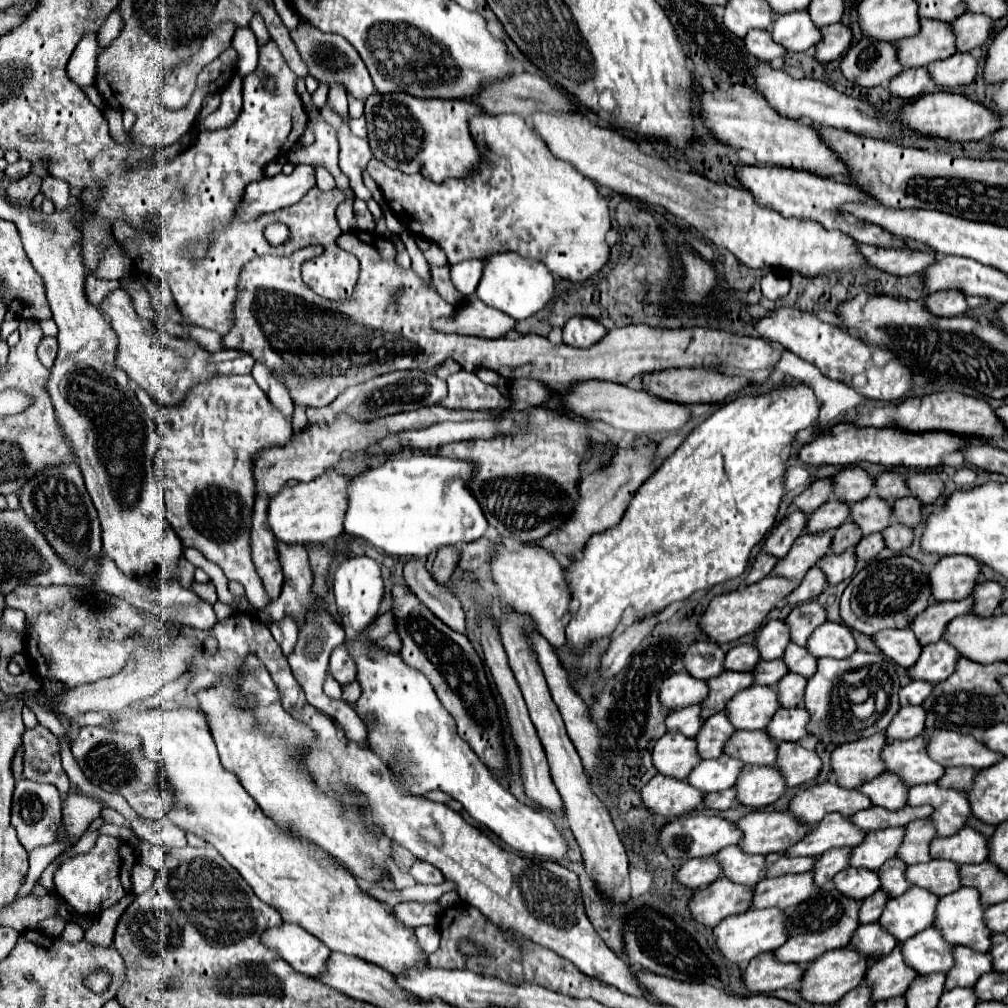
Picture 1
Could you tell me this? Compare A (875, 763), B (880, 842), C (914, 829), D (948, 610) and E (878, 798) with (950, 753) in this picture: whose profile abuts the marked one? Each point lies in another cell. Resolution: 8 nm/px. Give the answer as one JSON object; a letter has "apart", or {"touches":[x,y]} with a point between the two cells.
{"A":"apart","B":"apart","C":"apart","D":"apart","E":"apart"}

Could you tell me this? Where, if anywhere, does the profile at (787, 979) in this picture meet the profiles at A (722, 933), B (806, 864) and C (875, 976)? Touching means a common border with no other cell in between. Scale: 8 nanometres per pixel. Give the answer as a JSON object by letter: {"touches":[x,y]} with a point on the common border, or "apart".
{"A":{"touches":[757,955]},"B":"apart","C":"apart"}

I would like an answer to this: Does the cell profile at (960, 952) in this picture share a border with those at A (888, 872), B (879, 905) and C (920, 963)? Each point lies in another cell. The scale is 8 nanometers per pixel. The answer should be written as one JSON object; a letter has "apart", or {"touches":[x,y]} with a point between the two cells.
{"A":"apart","B":"apart","C":{"touches":[954,959]}}

